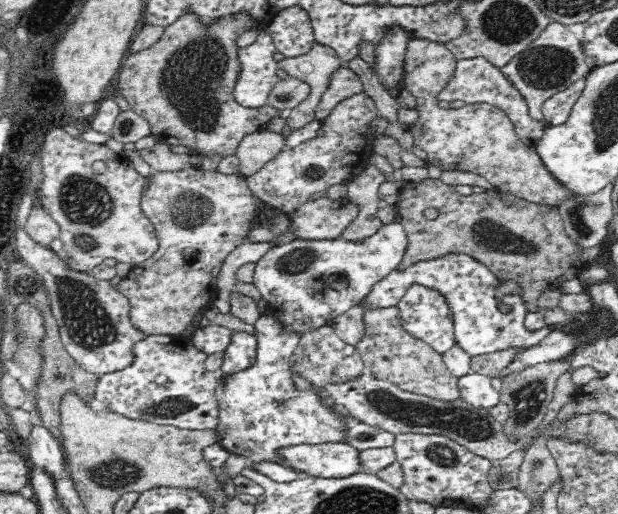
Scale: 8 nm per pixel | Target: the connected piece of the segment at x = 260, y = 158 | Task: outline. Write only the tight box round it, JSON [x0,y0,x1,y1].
[238,131,284,178]

